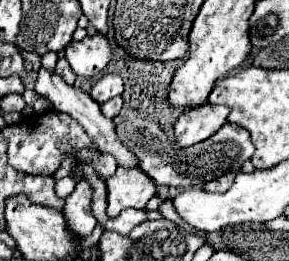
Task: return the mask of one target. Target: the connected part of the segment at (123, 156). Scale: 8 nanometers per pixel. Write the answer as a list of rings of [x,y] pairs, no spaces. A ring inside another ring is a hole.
[[[39,69],[39,79],[35,83],[35,91],[39,95],[45,95],[53,101],[55,109],[61,111],[61,113],[67,113],[71,115],[73,119],[77,119],[83,129],[87,131],[89,139],[95,143],[95,147],[101,151],[101,153],[111,153],[115,159],[117,159],[117,165],[121,165],[123,169],[131,169],[131,167],[139,167],[139,159],[135,159],[135,153],[131,149],[127,149],[127,145],[117,137],[115,133],[115,123],[111,119],[107,119],[101,109],[99,109],[99,103],[95,103],[95,99],[91,99],[89,93],[85,91],[79,91],[75,87],[69,87],[67,83],[63,83],[63,79],[59,75],[55,75],[53,71],[45,71],[45,69]]]

